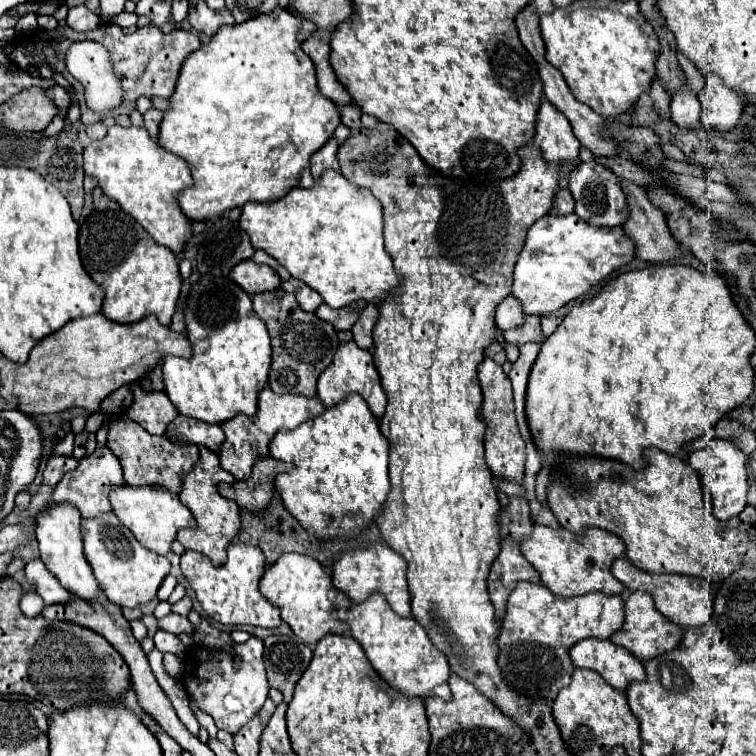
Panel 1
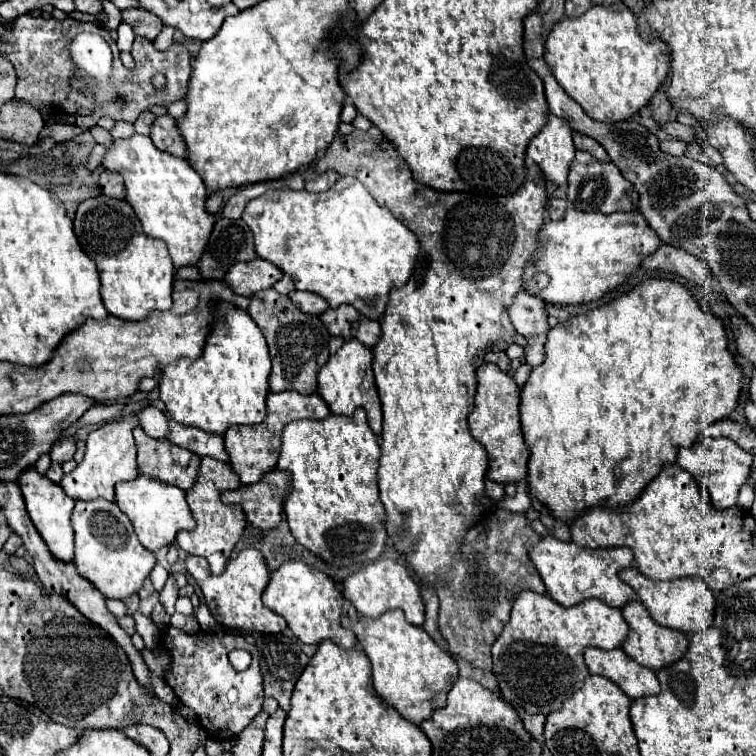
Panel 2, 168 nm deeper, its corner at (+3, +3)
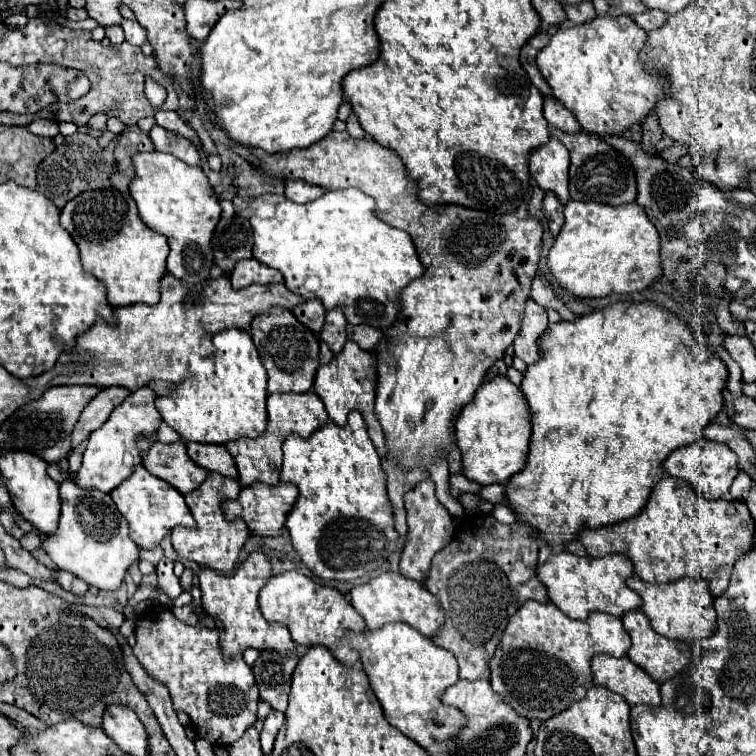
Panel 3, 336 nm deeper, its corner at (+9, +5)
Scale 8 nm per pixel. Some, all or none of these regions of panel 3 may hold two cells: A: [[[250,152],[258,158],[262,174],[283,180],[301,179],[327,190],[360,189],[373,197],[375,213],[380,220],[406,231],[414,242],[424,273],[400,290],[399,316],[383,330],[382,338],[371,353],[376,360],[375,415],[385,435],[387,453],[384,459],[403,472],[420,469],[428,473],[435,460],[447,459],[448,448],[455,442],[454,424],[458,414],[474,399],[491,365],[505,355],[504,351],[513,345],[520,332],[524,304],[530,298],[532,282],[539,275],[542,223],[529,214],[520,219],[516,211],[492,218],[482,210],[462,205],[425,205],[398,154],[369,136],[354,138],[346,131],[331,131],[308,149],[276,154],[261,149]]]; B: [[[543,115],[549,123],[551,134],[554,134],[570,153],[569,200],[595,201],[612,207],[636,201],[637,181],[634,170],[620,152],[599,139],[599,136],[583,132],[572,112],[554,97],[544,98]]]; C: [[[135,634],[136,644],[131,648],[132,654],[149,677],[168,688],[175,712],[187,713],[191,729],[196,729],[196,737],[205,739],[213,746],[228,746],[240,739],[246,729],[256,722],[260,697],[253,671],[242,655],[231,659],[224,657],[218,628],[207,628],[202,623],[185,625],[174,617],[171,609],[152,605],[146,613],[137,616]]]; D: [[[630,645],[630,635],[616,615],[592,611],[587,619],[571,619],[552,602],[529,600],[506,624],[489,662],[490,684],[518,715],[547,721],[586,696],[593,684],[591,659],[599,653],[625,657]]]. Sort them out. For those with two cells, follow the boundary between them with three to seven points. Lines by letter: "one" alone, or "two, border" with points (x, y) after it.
A: one
B: two, border (551, 129), (553, 127), (559, 128), (569, 133), (581, 130)
C: one
D: one

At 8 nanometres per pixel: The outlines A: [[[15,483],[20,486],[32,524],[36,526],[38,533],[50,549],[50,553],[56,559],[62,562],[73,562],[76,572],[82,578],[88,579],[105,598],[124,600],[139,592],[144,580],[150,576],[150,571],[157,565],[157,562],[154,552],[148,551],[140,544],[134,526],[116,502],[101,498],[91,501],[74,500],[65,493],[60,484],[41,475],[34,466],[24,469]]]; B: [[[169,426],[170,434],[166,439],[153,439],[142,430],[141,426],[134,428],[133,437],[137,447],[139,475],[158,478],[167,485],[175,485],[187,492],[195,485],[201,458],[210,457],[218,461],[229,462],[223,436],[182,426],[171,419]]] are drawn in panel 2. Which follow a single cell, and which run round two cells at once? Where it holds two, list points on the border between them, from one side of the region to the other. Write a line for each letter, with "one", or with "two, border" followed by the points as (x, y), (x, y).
A: two, border (75, 500), (70, 516), (73, 530), (73, 561)
B: two, border (166, 438), (191, 450), (200, 458)

